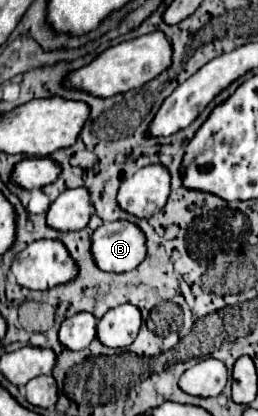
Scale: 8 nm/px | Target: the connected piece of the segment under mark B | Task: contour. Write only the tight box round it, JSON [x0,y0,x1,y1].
[92,221,146,273]

